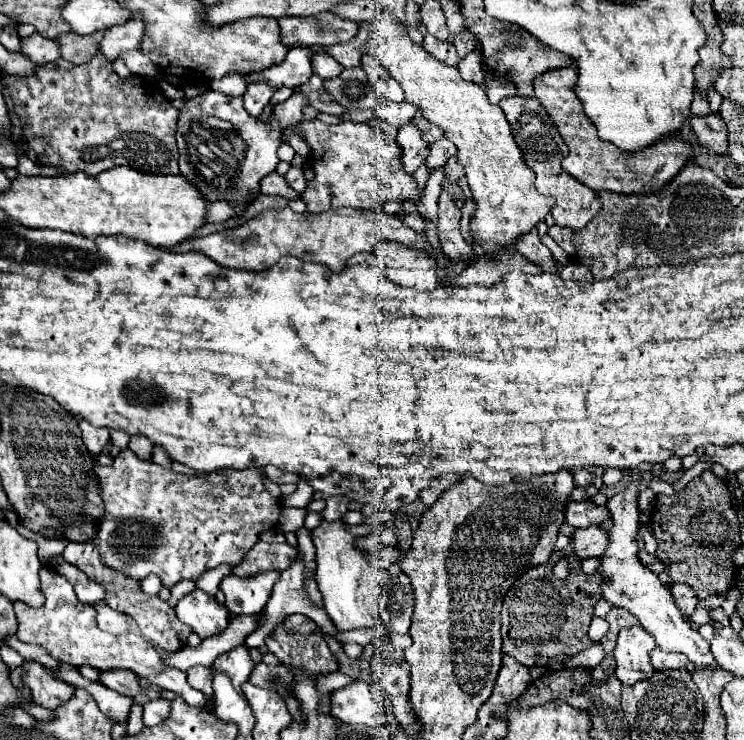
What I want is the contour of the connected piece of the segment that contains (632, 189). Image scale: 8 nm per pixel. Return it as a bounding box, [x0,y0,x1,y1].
[535,67,693,195]

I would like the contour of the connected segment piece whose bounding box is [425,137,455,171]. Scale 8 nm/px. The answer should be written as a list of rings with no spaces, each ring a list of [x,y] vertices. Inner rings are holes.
[[[441,137],[439,141],[435,141],[431,145],[431,151],[429,151],[429,157],[425,159],[425,163],[429,165],[429,169],[433,171],[435,167],[441,167],[447,163],[449,157],[455,155],[455,145],[447,139],[447,137]]]

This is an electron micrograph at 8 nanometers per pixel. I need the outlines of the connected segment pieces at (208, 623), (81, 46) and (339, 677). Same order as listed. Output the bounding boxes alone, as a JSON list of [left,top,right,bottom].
[[175,589,229,639],[59,31,105,65],[317,673,353,713]]

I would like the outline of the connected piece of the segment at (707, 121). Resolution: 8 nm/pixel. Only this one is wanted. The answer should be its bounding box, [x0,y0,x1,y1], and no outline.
[691,111,727,153]

